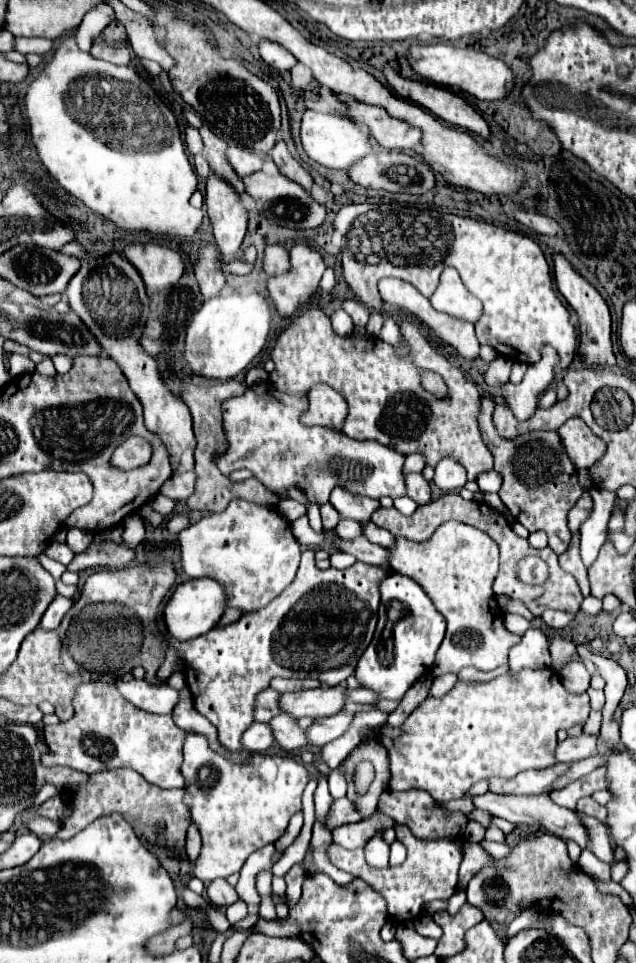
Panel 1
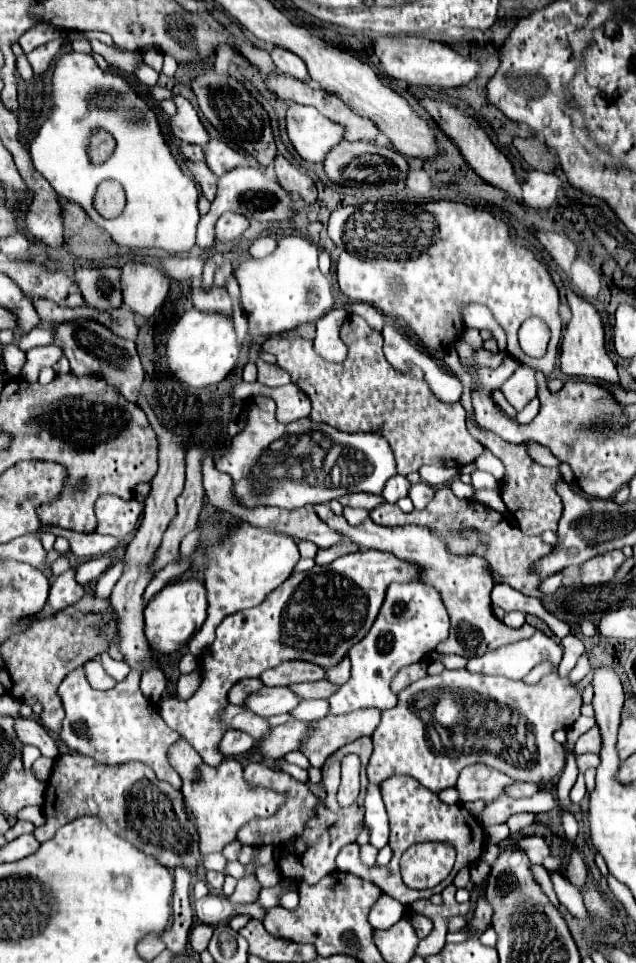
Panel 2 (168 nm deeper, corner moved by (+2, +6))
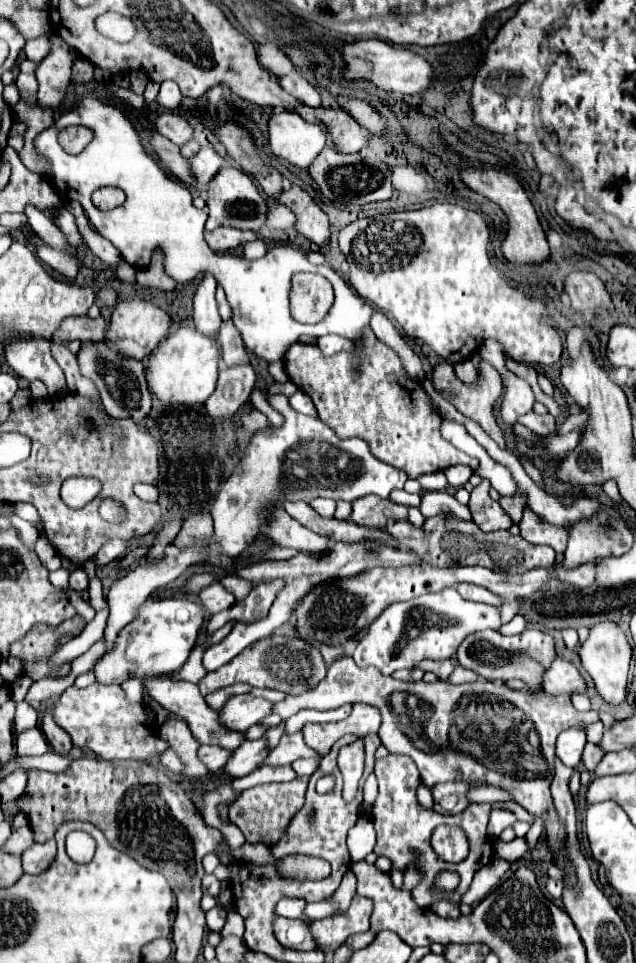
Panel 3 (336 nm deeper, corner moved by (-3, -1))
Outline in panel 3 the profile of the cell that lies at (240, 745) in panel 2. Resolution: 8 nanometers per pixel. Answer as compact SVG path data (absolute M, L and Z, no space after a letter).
M201 746L197 750L197 756L201 756L201 762L205 764L205 768L209 768L209 772L215 774L225 766L225 762L231 756L231 750L225 750L219 746Z

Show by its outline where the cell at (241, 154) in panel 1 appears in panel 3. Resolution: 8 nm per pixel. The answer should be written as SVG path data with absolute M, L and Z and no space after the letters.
M201 148L195 156L189 158L191 172L195 178L195 188L201 190L225 164L225 160L213 148Z

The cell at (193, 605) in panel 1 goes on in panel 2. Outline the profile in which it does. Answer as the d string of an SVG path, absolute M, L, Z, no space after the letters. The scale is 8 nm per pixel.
M184 579L168 583L162 591L158 591L152 597L152 601L146 607L146 639L150 647L166 655L184 647L206 621L206 609L208 609L208 597L202 581Z

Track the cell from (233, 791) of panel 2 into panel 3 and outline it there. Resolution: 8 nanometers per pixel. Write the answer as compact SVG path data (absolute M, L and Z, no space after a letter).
M169 748L165 754L161 754L161 758L159 758L159 762L167 768L167 770L171 770L171 772L175 772L175 774L179 774L181 770L183 770L183 764L181 764L181 760L173 754L173 750Z

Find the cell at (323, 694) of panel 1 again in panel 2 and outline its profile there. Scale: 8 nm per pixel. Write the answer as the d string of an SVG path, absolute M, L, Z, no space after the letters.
M262 687L258 693L252 693L248 697L248 707L262 717L290 713L300 703L302 697L288 687Z

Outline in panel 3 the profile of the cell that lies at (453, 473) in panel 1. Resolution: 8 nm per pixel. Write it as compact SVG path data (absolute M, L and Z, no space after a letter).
M435 472L435 474L425 474L425 476L417 476L415 478L419 482L419 486L423 490L445 490L447 488L447 478L443 472Z

